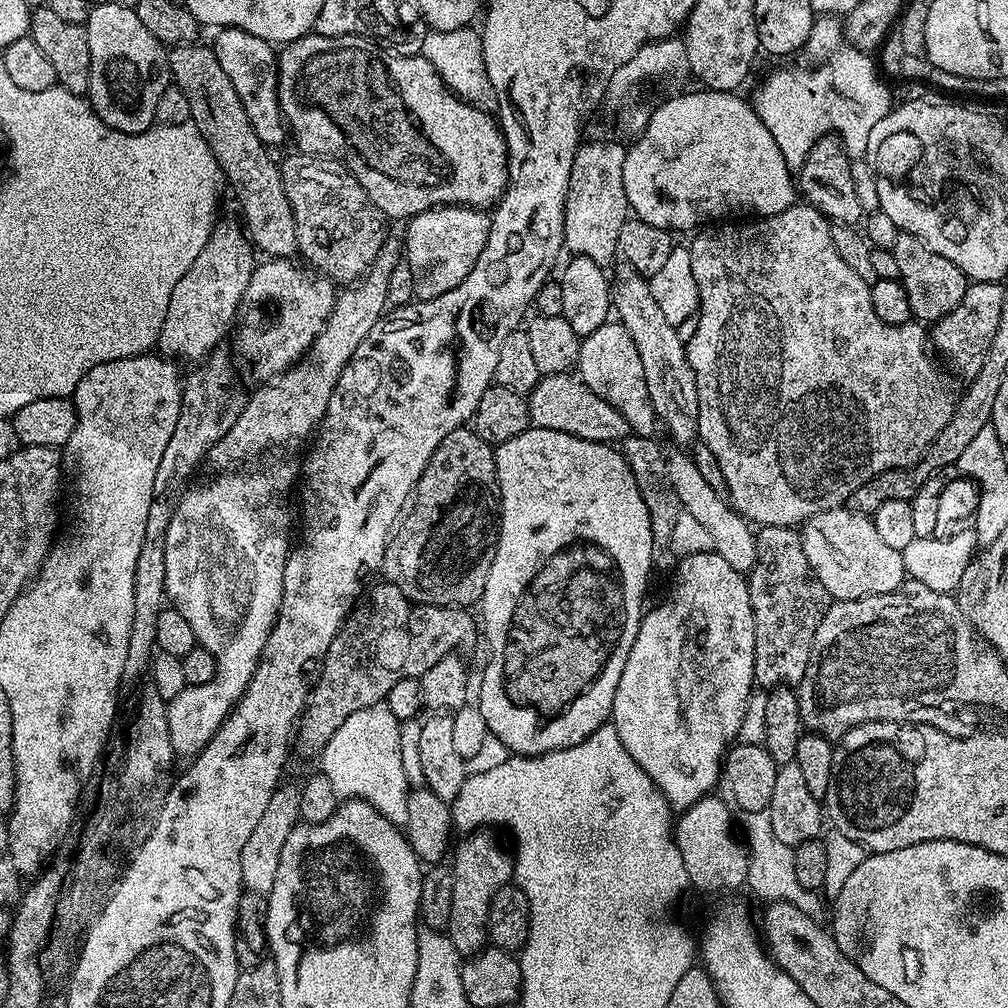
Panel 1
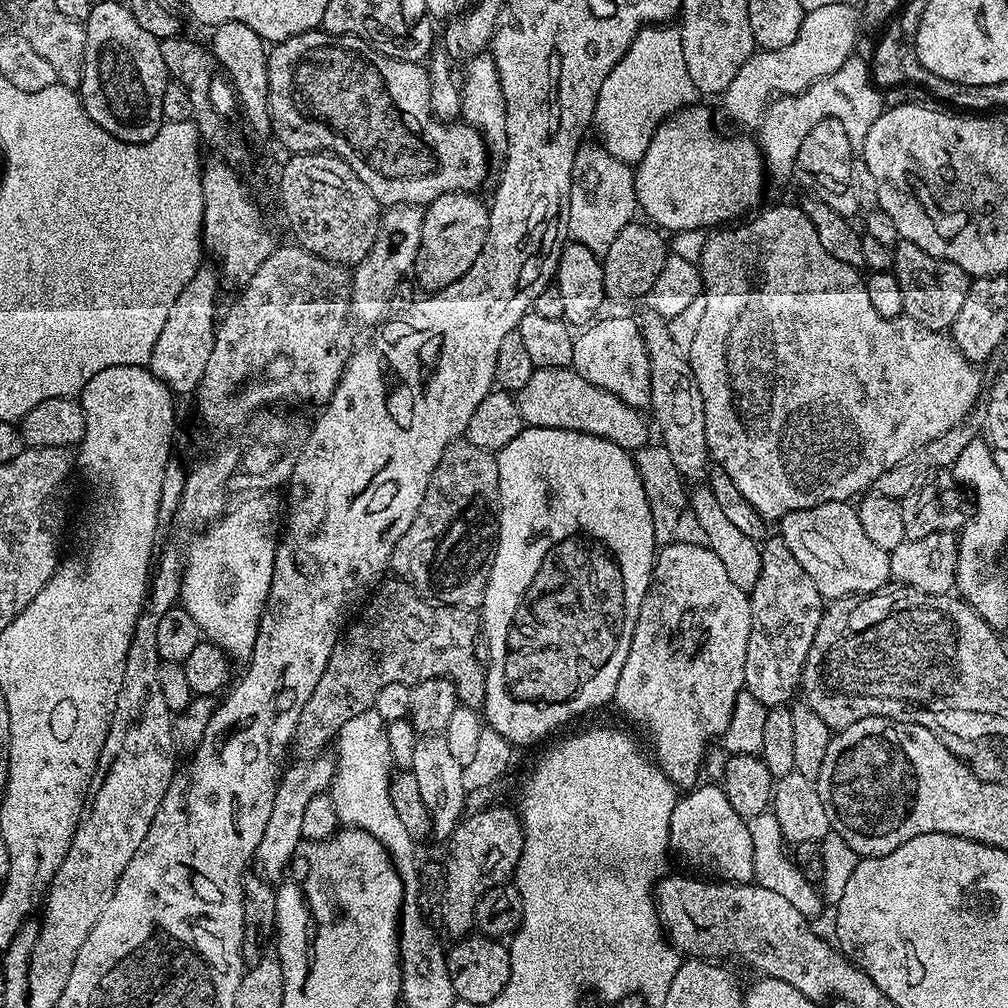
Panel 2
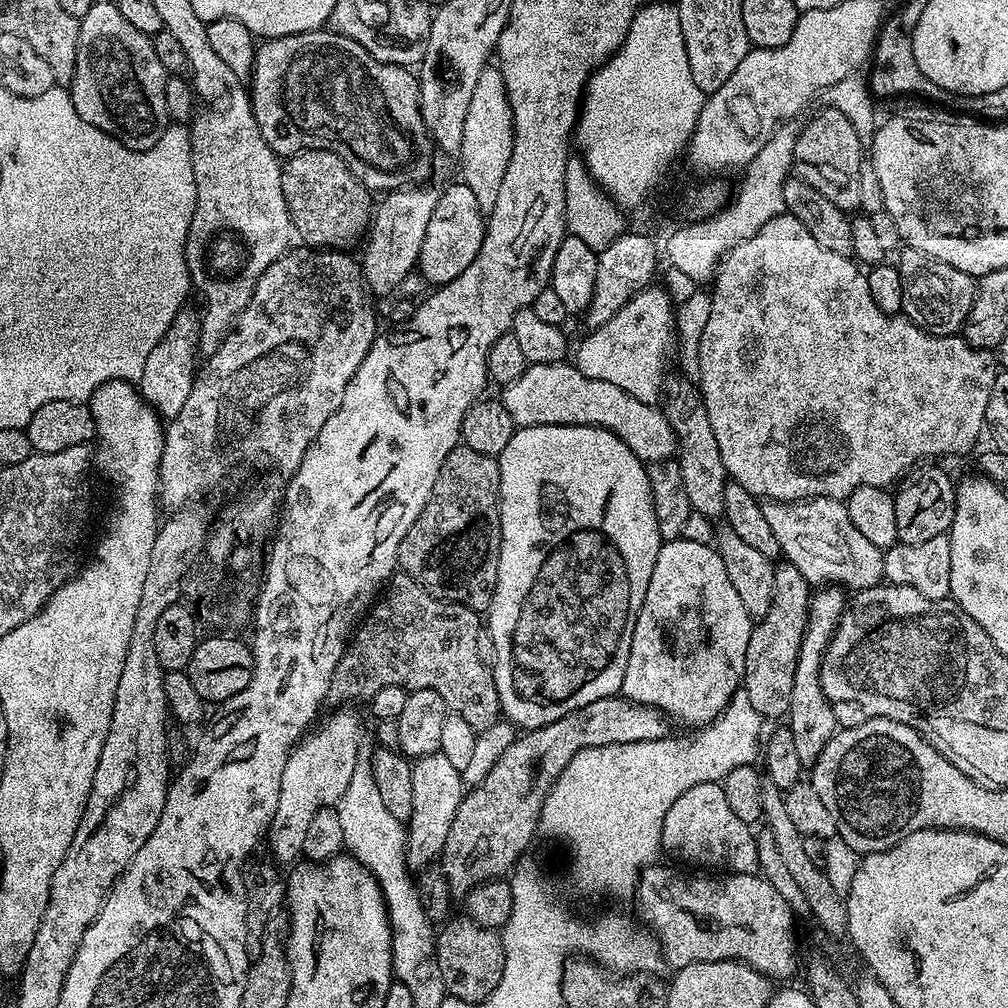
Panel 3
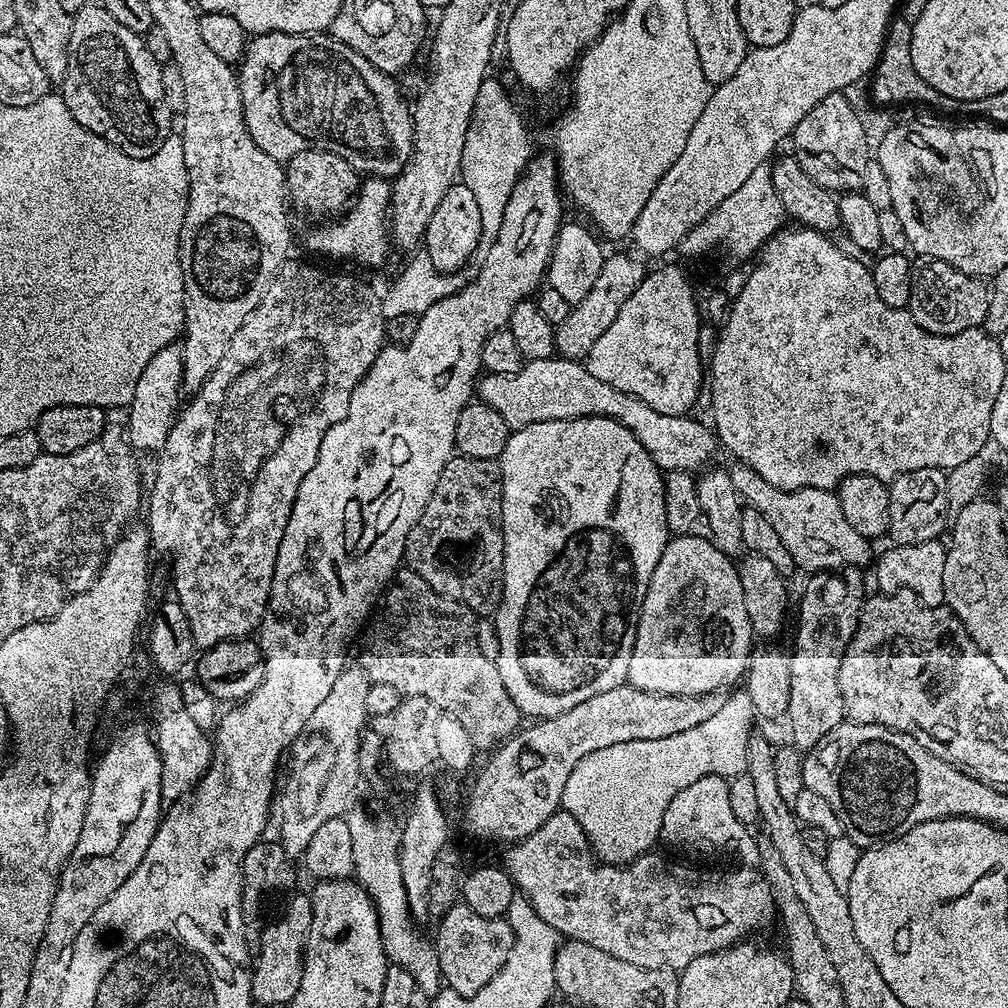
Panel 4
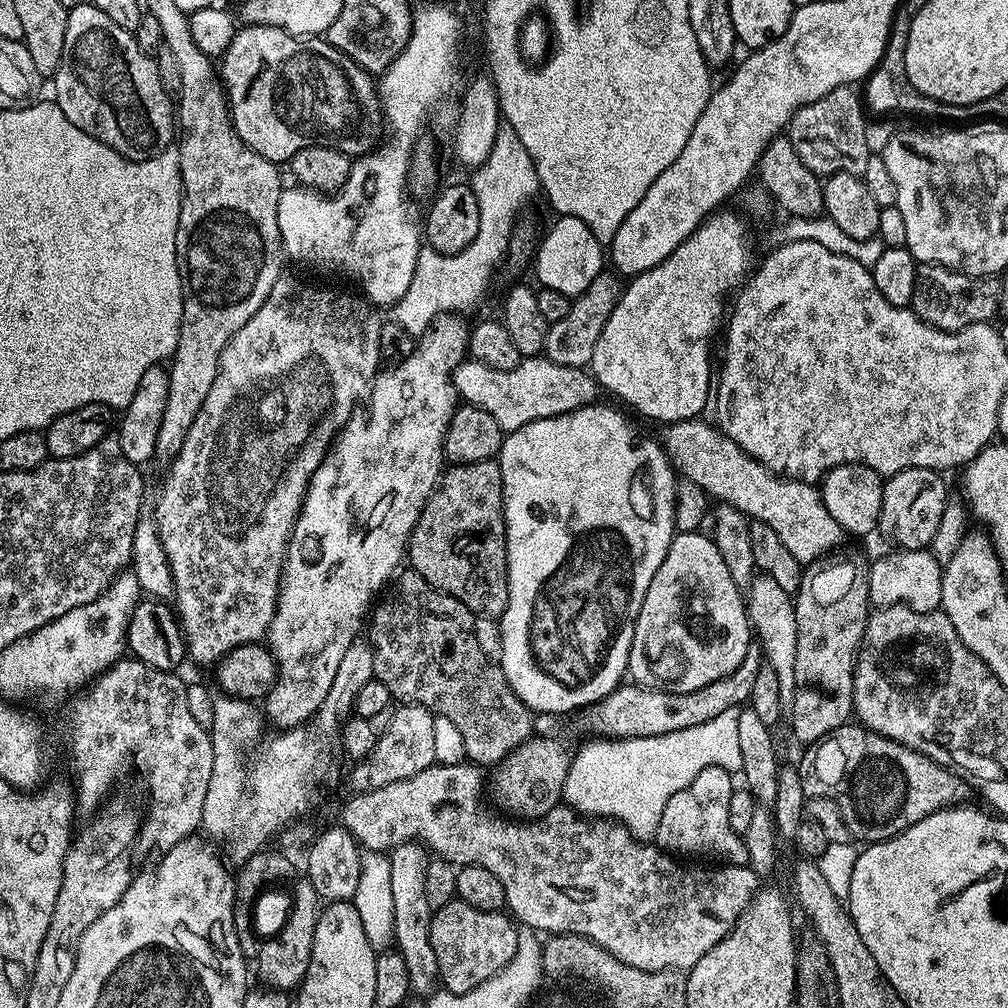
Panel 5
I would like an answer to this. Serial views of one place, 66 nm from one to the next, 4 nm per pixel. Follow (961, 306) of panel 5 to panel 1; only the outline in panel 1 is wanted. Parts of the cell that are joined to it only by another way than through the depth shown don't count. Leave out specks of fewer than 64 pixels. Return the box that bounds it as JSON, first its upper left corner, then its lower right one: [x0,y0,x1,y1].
[892,232,969,322]

